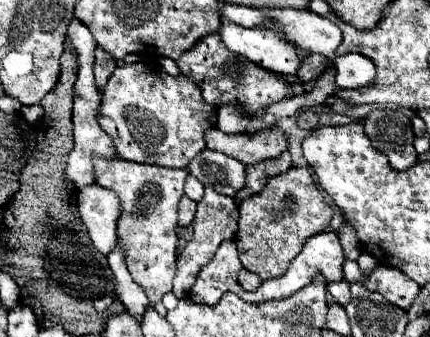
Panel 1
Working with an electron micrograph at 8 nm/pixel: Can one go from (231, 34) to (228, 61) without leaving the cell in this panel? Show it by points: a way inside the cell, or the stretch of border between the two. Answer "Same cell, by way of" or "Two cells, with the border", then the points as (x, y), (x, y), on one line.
Two cells, with the border (218, 33), (221, 43), (224, 43), (224, 46), (230, 52), (235, 52), (241, 56), (241, 59), (246, 59), (249, 60), (249, 63), (256, 64)

